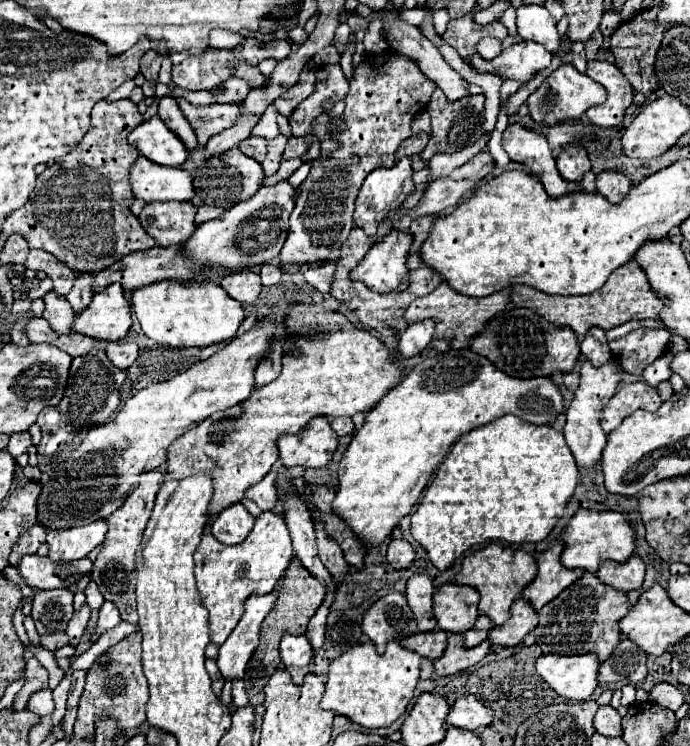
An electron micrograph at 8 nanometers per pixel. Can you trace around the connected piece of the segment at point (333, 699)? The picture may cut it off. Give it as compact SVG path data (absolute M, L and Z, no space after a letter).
M397 641L389 643L383 655L375 651L373 643L351 647L351 651L345 651L331 663L321 707L335 711L335 715L345 715L365 729L389 727L407 711L407 705L413 699L415 685L419 681L419 671L419 655L415 655L415 651L407 651Z

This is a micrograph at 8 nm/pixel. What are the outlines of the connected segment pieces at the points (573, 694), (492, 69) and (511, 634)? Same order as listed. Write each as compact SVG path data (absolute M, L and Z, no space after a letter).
M595 653L585 655L541 655L537 659L537 673L557 691L557 695L575 701L587 701L597 689L599 657Z
M523 41L507 47L503 55L491 61L485 61L481 55L475 53L469 59L469 65L477 73L493 73L493 75L499 75L501 79L515 79L517 83L527 83L539 71L551 65L551 53L539 43Z
M517 599L511 605L511 619L503 627L495 627L489 631L489 639L495 645L501 647L515 647L519 645L527 633L531 633L537 627L537 611L533 605L525 599Z

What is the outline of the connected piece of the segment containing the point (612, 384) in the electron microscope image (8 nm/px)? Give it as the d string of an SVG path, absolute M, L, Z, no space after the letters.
M583 359L579 389L575 391L575 397L567 409L567 423L563 429L565 441L577 461L577 467L581 473L593 471L593 467L599 463L599 455L607 441L607 435L599 427L599 415L601 415L603 407L609 403L609 399L615 395L617 385L621 381L623 381L623 371L615 363L605 363L603 367L593 367L587 359Z

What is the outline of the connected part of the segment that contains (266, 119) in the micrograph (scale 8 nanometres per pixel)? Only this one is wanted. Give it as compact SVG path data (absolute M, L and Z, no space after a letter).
M273 105L267 107L267 111L261 117L261 121L255 125L252 135L259 135L259 137L265 137L265 139L275 139L279 135L279 127L277 127L275 107Z

